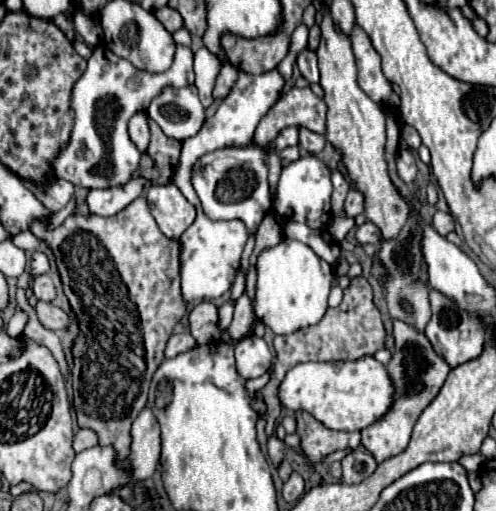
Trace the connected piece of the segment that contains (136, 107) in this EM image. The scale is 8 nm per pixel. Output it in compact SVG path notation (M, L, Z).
M105 45L93 49L91 59L87 61L83 77L73 87L71 105L75 109L75 125L69 135L69 141L51 163L51 171L59 179L67 179L73 185L87 189L105 189L123 185L131 179L133 171L139 167L141 153L127 135L129 119L145 111L155 95L163 87L187 87L193 83L193 53L185 45L177 45L173 65L165 73L139 73L145 75L145 81L137 81L137 69L123 57L111 53Z

